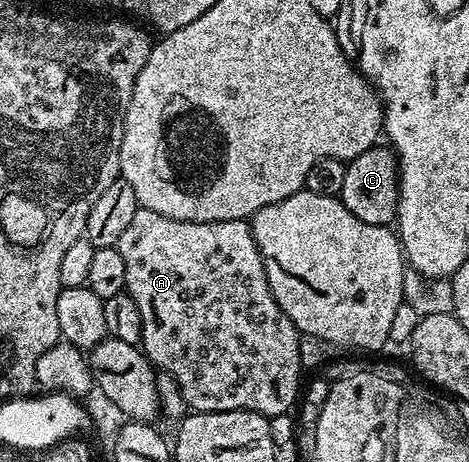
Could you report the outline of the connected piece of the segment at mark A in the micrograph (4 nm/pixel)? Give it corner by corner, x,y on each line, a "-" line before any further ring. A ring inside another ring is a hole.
139,206
133,213
133,221
121,233
118,249
125,261
125,288
137,305
137,313
141,315
141,350
151,366
160,372
168,371
180,387
179,395
188,403
192,412
196,411
256,411
259,415
286,415
296,406
301,395
299,378
305,375
305,368
299,360
299,330
285,317
281,305
273,297
269,289
269,281
265,273
265,265
261,261
261,253
257,249
257,241
253,241
253,233
248,220
213,221
198,223
197,221
173,221
173,217
161,217
161,213
153,213
153,209

